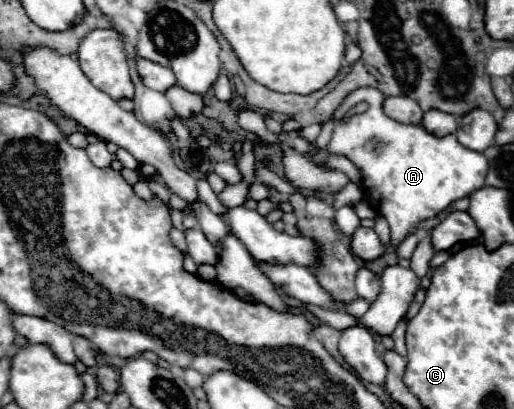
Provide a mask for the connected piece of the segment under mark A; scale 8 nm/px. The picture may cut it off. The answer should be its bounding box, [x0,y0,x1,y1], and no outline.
[326,87,488,247]

